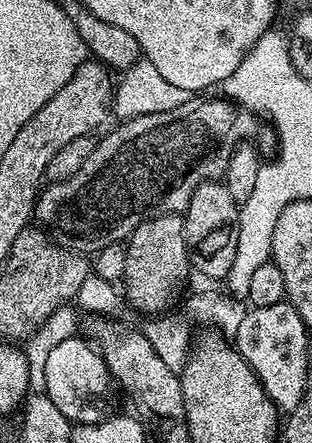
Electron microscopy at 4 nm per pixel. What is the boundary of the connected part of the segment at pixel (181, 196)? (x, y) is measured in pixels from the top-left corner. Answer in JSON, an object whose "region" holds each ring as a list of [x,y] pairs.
{"region":[[[227,98],[219,99],[220,100],[197,99],[191,106],[182,107],[179,111],[150,113],[149,116],[134,117],[132,120],[117,123],[117,128],[114,129],[113,132],[108,132],[104,137],[102,135],[99,137],[94,154],[90,154],[90,158],[86,158],[86,162],[82,162],[82,170],[78,170],[78,174],[74,174],[65,180],[57,180],[49,183],[47,187],[37,195],[34,216],[38,221],[39,227],[43,228],[44,231],[48,233],[49,237],[63,248],[71,248],[72,251],[81,254],[96,254],[101,248],[104,248],[108,244],[127,241],[136,227],[144,220],[149,220],[155,216],[184,213],[188,208],[190,198],[194,198],[194,190],[198,190],[198,186],[202,186],[206,180],[219,181],[221,177],[223,177],[224,171],[228,168],[230,154],[236,149],[236,145],[241,142],[255,141],[257,139],[255,136],[260,132],[261,121],[258,119],[256,113],[241,110]]]}

